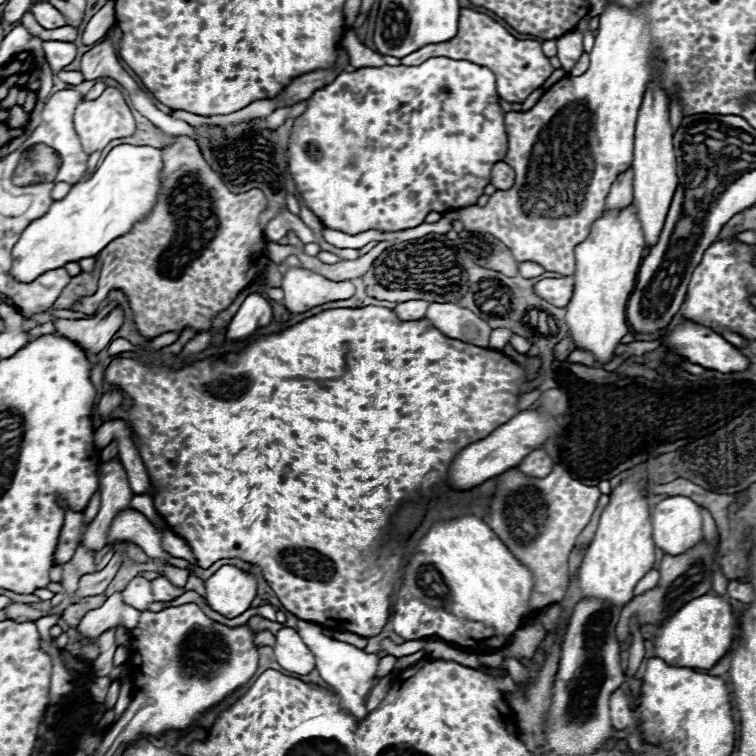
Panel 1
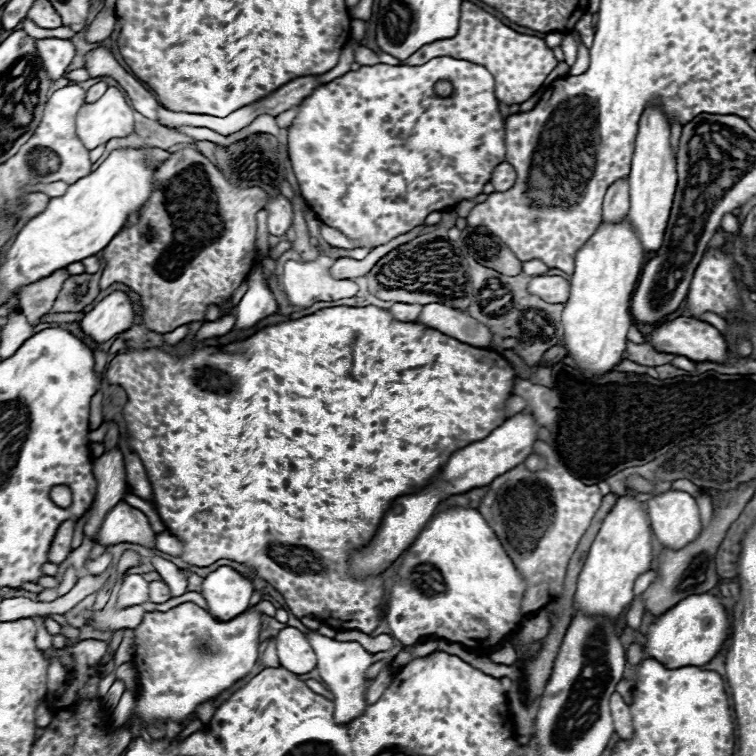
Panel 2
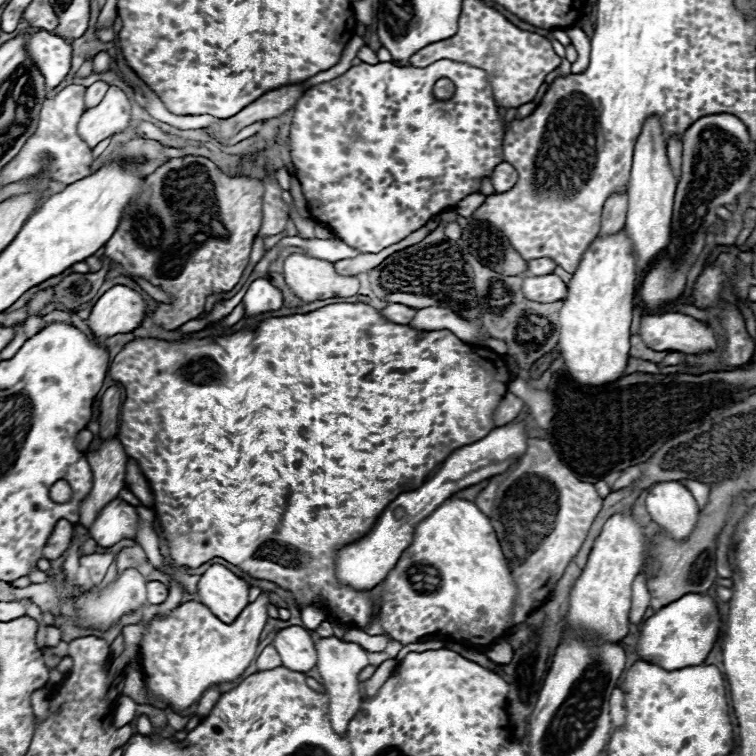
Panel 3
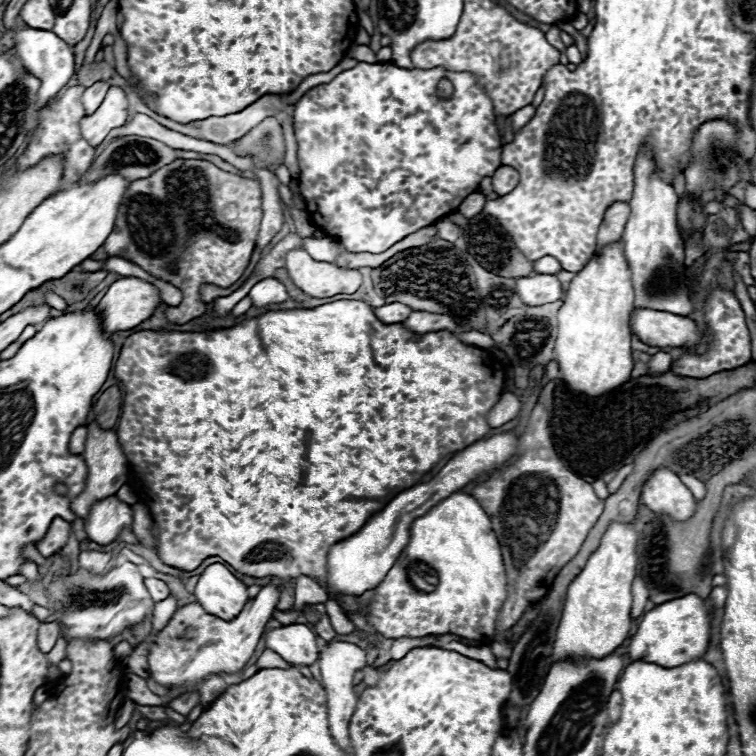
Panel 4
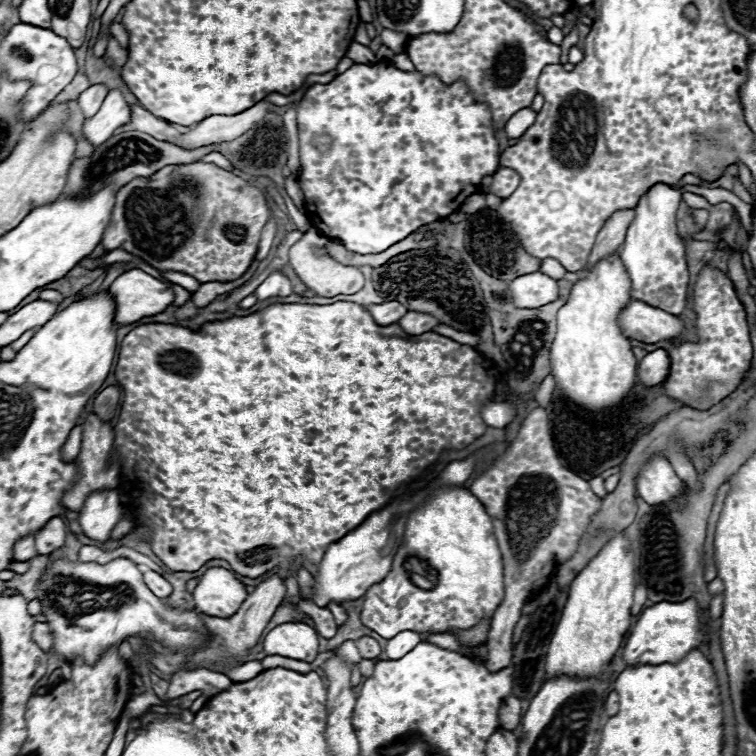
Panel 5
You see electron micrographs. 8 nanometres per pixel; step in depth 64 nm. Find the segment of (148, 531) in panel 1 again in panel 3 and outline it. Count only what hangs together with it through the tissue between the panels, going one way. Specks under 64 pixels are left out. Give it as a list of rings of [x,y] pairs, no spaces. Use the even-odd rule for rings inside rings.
[[[116,498],[98,514],[94,526],[90,528],[90,536],[98,542],[98,546],[108,548],[124,538],[134,540],[138,528],[140,528],[140,516],[136,508]]]

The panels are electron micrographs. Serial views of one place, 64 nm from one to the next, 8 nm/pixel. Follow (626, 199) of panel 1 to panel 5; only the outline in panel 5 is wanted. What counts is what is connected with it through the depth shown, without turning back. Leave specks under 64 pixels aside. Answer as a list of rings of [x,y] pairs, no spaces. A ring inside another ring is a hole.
[[[626,208],[626,210],[616,210],[608,220],[606,224],[602,226],[602,230],[598,232],[598,238],[596,238],[596,244],[588,256],[588,266],[590,268],[594,262],[614,254],[620,250],[622,242],[624,242],[624,236],[626,236],[626,230],[630,226],[630,222],[634,220],[634,210],[632,208]]]

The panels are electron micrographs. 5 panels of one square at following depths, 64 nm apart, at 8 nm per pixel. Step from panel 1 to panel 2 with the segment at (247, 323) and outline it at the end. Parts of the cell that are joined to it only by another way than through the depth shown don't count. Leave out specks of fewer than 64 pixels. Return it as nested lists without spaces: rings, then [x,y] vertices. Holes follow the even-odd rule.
[[[254,268],[248,276],[248,292],[240,300],[236,308],[236,324],[234,330],[248,330],[256,326],[262,318],[272,316],[278,310],[274,294],[264,284],[264,276],[260,268]]]

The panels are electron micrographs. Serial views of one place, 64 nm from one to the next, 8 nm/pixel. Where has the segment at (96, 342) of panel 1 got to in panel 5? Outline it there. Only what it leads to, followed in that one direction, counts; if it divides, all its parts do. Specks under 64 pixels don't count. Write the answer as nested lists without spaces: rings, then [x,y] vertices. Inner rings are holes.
[[[142,270],[120,274],[110,286],[110,296],[116,302],[114,324],[126,326],[144,316],[154,316],[172,304],[174,292],[160,280]]]

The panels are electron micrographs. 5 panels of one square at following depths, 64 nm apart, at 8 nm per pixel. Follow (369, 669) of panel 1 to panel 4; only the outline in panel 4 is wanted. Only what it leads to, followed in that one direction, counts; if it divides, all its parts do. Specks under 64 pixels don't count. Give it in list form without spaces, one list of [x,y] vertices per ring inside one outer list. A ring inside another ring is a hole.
[[[328,642],[320,650],[320,672],[322,672],[322,686],[328,694],[328,720],[330,720],[330,732],[340,748],[350,750],[350,736],[348,736],[348,724],[356,710],[358,696],[354,692],[354,674],[366,666],[366,652],[352,644],[352,642]]]

